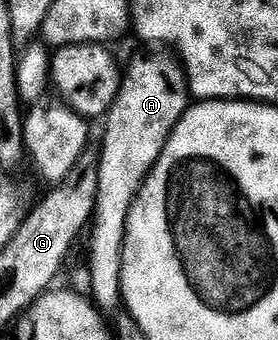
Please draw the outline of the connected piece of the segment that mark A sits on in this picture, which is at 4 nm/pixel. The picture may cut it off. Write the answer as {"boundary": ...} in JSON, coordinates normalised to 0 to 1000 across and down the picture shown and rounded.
{"boundary":[[[612,171],[486,174],[446,215],[435,265],[371,359],[378,409],[363,418],[363,479],[342,488],[353,559],[327,644],[335,703],[320,712],[313,762],[327,800],[327,876],[367,918],[439,909],[435,762],[450,753],[450,662],[464,647],[464,618],[540,500],[572,471],[637,356],[687,309],[665,209]]]}

